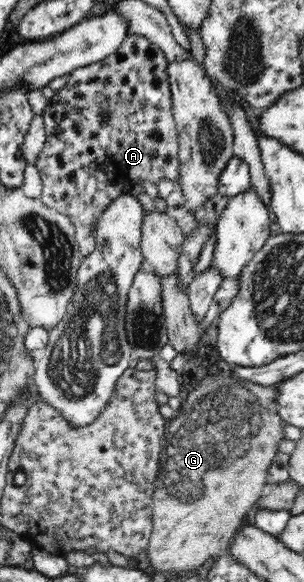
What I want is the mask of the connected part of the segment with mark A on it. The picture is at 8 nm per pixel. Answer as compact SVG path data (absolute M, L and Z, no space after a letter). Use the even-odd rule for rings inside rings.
M131 34L129 39L114 53L106 57L105 59L93 62L91 65L80 67L69 74L69 81L60 90L55 92L55 97L51 97L48 101L45 112L42 115L45 122L45 131L47 134L47 141L43 146L43 151L39 154L36 161L36 168L40 173L42 179L42 191L41 200L43 204L49 208L56 209L59 213L66 215L73 224L77 242L82 253L86 256L95 249L96 243L96 225L98 219L106 207L121 194L125 194L128 190L128 186L132 187L139 181L151 181L151 183L157 183L163 177L167 179L173 179L177 184L179 181L179 158L178 158L178 139L177 130L175 127L174 115L172 113L172 94L170 91L170 83L168 80L168 60L164 56L164 51L155 43L151 43L149 39L142 37L141 35ZM107 112L108 122L103 124L99 122L99 114Z

